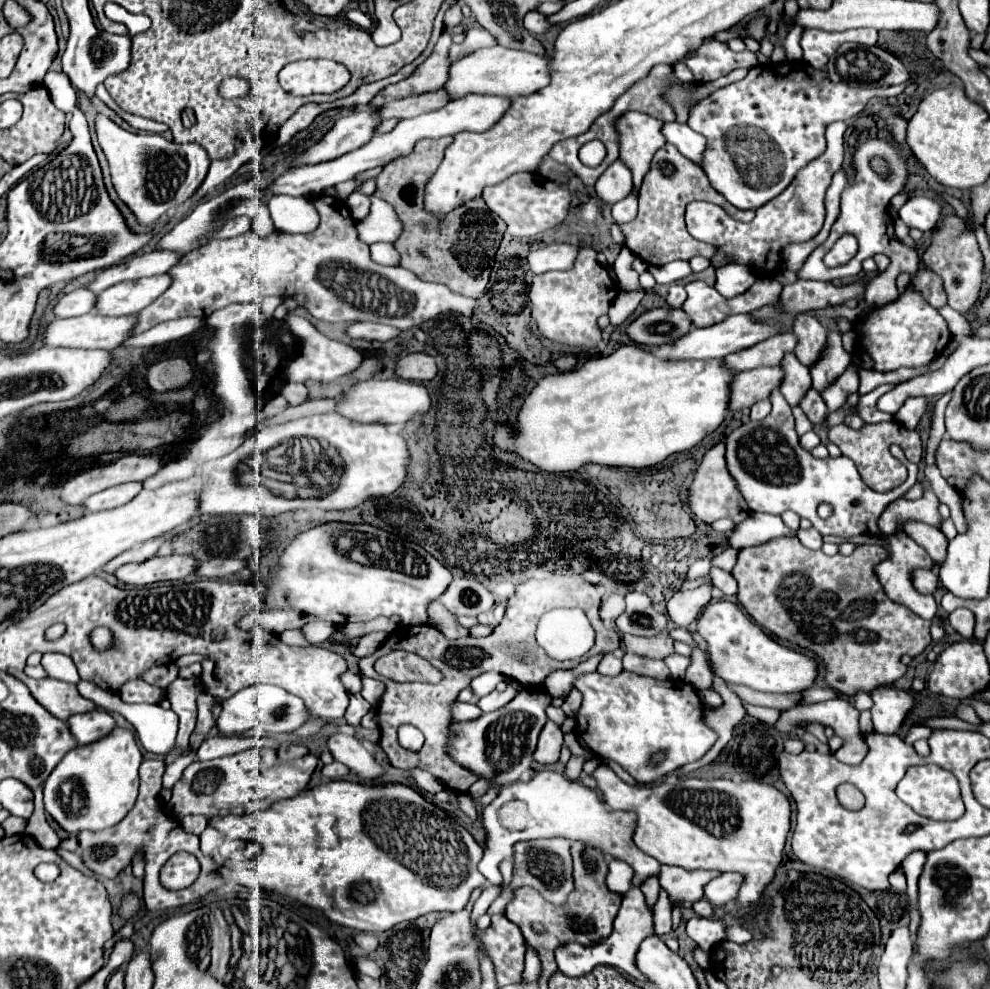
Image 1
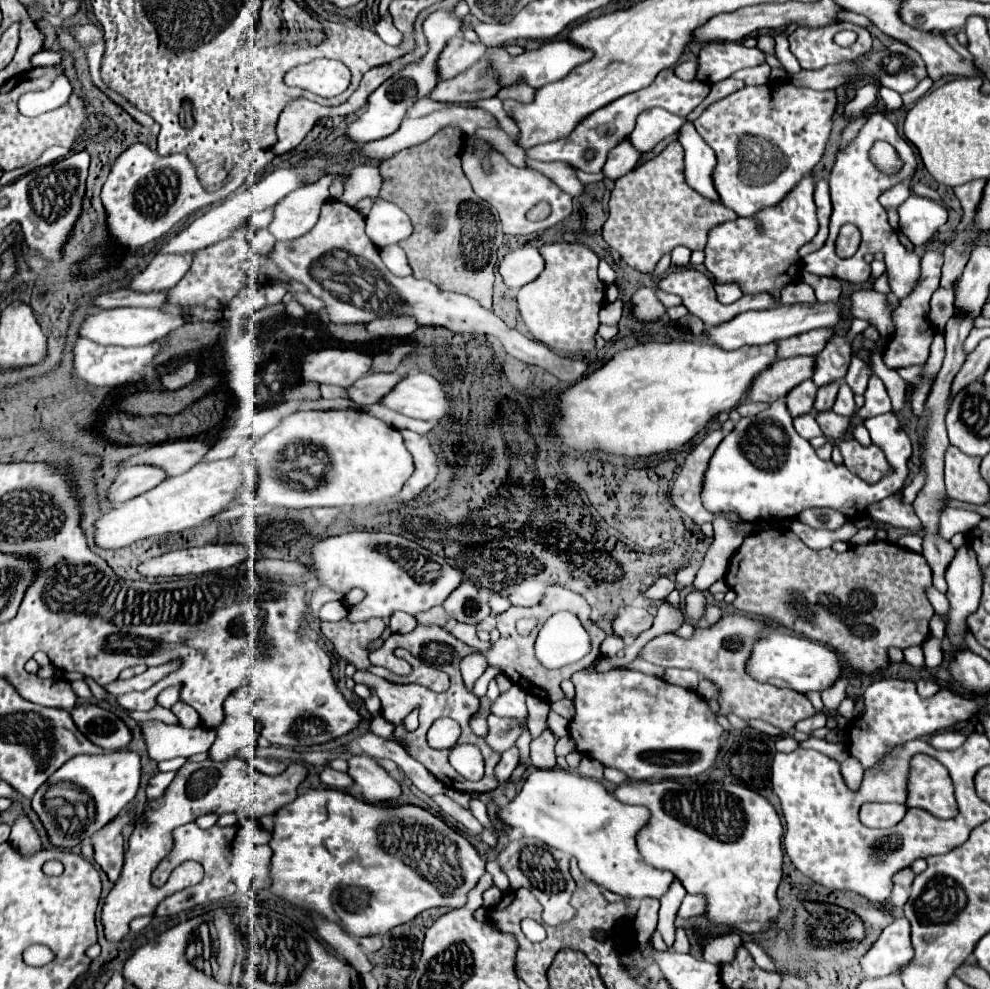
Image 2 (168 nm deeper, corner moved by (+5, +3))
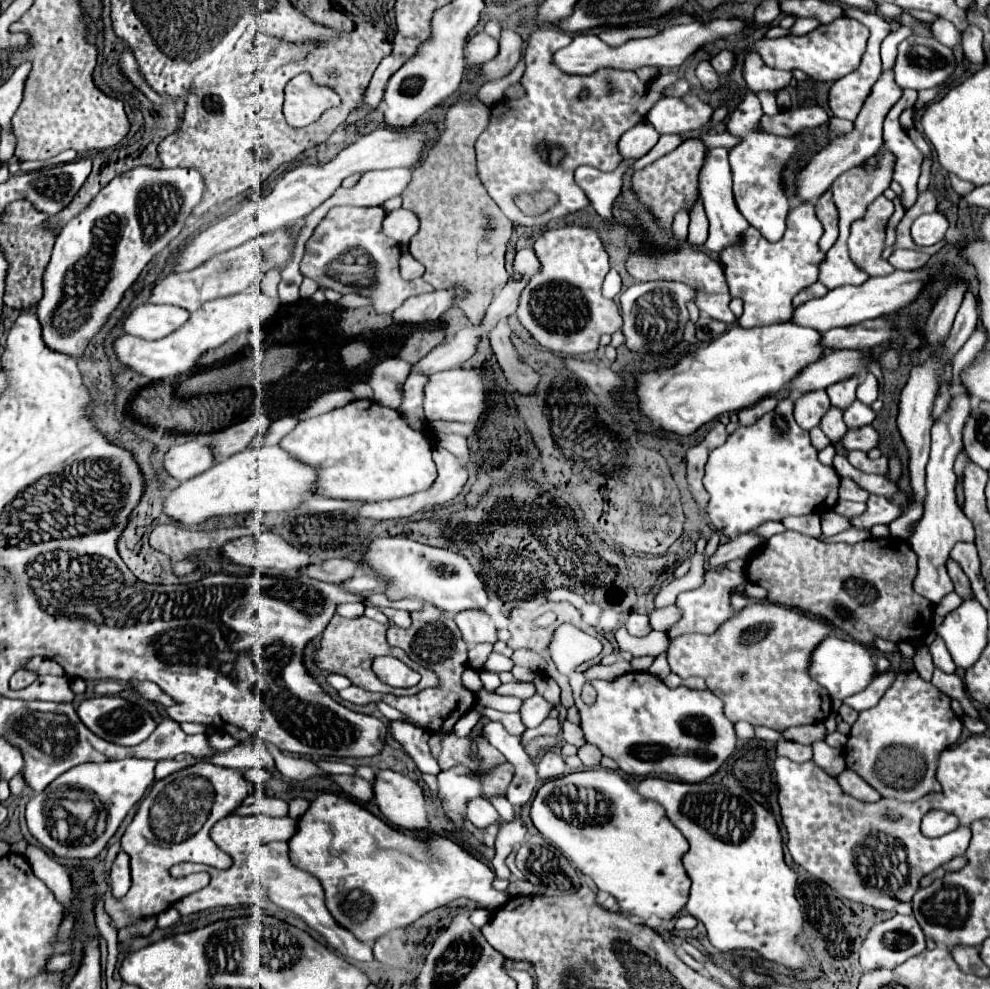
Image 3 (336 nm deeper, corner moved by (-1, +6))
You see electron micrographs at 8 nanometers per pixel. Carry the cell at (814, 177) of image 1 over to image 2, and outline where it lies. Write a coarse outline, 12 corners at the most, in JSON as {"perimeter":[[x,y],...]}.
{"perimeter":[[807,176],[777,208],[709,232],[715,284],[775,300],[817,234]]}

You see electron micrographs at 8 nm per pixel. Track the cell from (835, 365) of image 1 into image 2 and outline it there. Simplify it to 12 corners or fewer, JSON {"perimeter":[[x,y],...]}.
{"perimeter":[[839,382],[819,388],[817,412],[831,410],[835,404]]}

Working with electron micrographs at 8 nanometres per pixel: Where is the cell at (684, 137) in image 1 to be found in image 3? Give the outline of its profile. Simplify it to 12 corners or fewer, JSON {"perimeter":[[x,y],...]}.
{"perimeter":[[709,149],[699,193],[709,219],[705,249],[719,253],[749,223],[731,193],[727,149]]}

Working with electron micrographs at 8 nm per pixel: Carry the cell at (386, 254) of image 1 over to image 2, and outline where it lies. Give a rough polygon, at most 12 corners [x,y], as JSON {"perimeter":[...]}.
{"perimeter":[[399,246],[381,250],[381,260],[395,276],[409,276],[411,266]]}

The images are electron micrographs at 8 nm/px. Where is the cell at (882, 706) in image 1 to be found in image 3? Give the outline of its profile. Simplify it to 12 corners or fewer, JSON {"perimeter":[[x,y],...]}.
{"perimeter":[[913,669],[861,711],[847,769],[881,797],[941,789],[963,723]]}

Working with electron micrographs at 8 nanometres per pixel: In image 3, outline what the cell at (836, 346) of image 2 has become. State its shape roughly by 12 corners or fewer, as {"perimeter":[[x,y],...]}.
{"perimeter":[[859,377],[829,385],[831,405],[841,409],[855,401]]}

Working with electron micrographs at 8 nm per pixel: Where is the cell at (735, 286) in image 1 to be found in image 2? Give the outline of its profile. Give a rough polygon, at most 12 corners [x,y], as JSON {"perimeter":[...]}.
{"perimeter":[[737,284],[715,286],[721,304],[733,304],[743,296]]}

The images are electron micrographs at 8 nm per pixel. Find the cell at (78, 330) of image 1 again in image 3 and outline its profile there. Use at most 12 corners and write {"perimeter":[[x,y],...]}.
{"perimeter":[[145,303],[121,329],[147,341],[169,335],[187,321],[181,307]]}

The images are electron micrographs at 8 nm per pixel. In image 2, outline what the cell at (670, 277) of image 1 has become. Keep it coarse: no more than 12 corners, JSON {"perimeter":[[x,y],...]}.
{"perimeter":[[685,246],[673,248],[673,266],[685,268],[691,260],[691,250]]}

